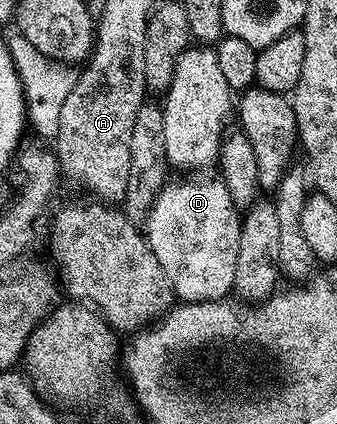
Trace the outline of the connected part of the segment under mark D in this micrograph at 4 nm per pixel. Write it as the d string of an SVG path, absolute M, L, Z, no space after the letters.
M179 177L176 183L164 183L145 224L148 245L161 261L176 296L185 303L223 301L235 289L241 211L233 205L222 178L203 178L207 177Z

